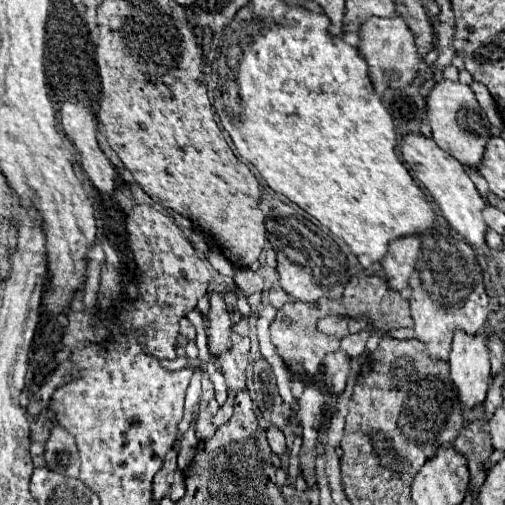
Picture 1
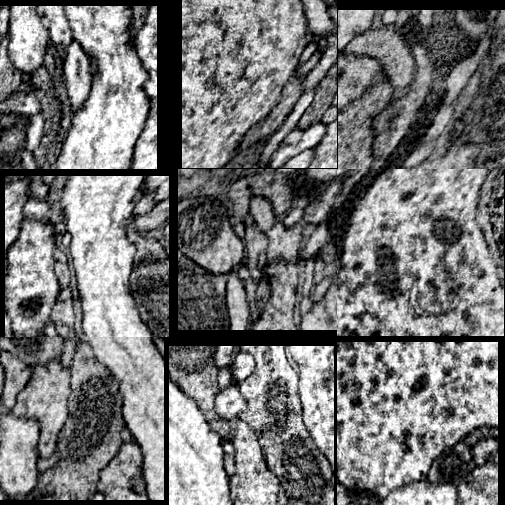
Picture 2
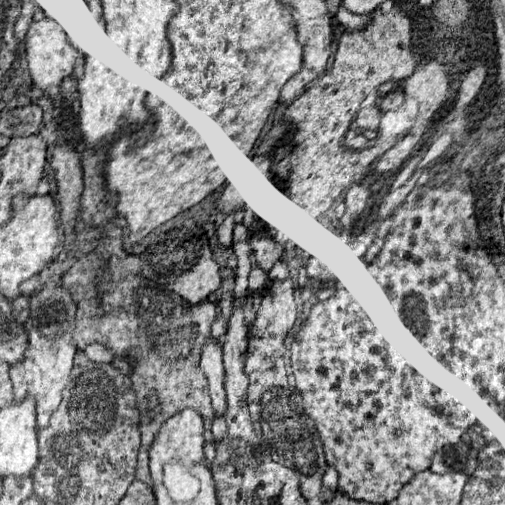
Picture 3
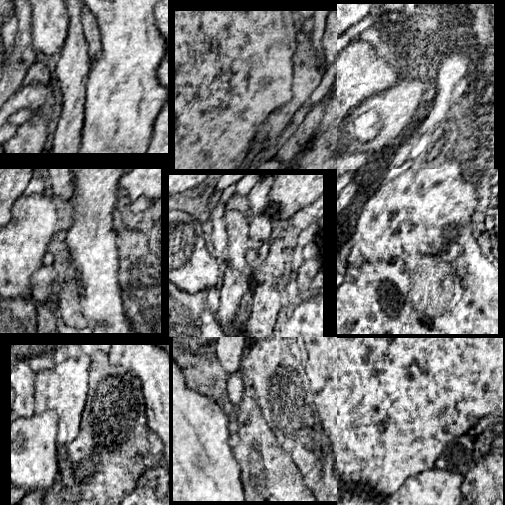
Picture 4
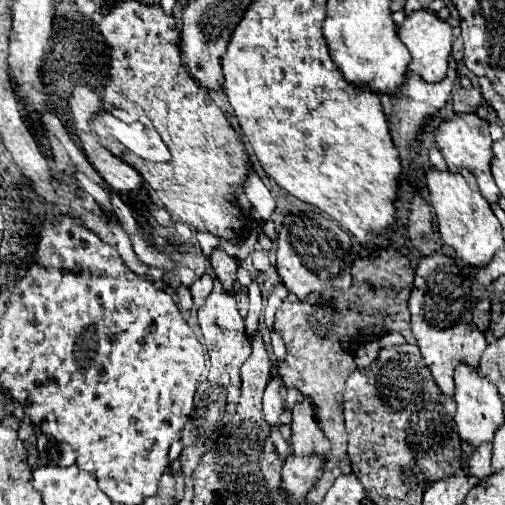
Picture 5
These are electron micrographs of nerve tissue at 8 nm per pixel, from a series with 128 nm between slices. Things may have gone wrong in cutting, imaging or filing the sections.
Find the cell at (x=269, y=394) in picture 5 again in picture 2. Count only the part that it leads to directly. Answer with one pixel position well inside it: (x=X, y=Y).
(x=239, y=311)

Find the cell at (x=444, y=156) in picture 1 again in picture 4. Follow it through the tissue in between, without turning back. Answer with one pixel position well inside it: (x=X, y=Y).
(x=14, y=254)

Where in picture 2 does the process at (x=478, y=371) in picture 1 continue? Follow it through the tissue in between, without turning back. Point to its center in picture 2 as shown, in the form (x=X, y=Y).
(x=15, y=471)

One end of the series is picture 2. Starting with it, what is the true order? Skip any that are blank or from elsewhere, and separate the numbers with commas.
2, 4, 3, 5, 1

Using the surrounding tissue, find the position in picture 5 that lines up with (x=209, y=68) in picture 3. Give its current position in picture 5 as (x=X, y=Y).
(x=297, y=70)

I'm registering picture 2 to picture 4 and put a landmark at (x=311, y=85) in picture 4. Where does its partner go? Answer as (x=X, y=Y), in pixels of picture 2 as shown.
(x=318, y=74)

